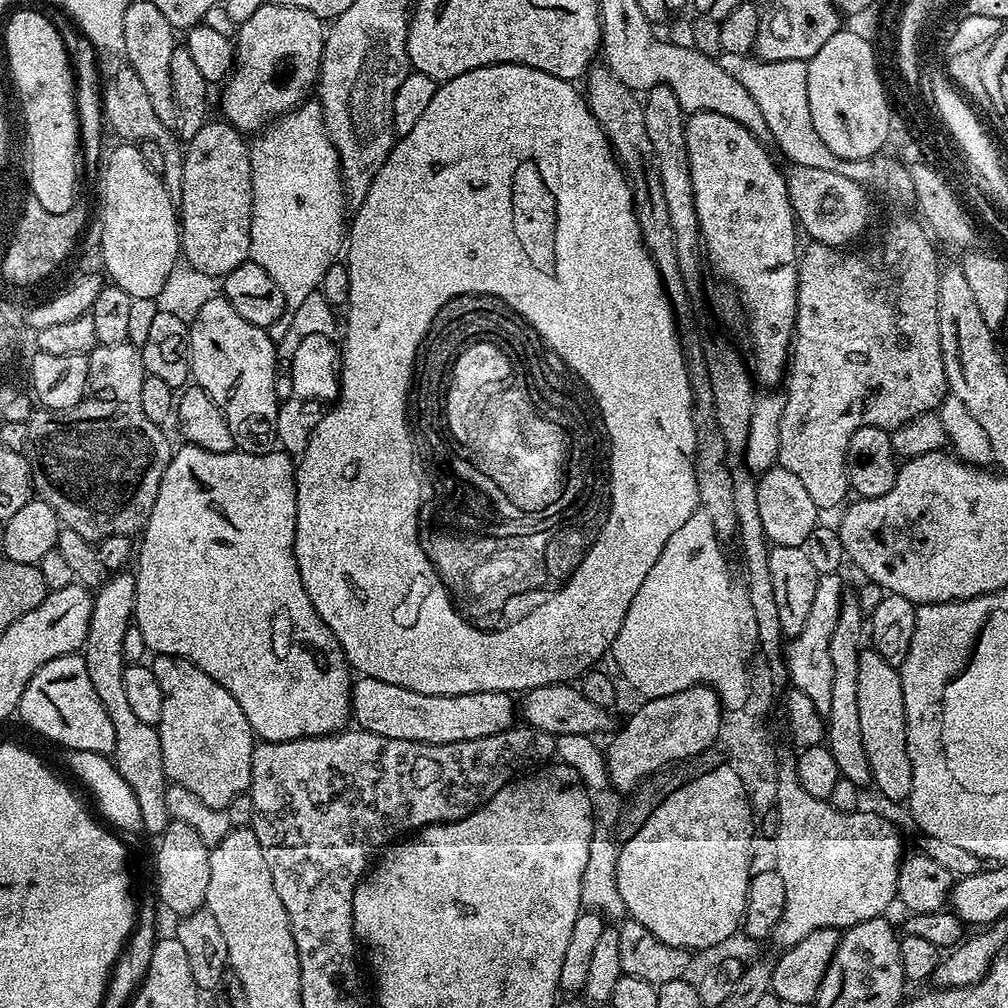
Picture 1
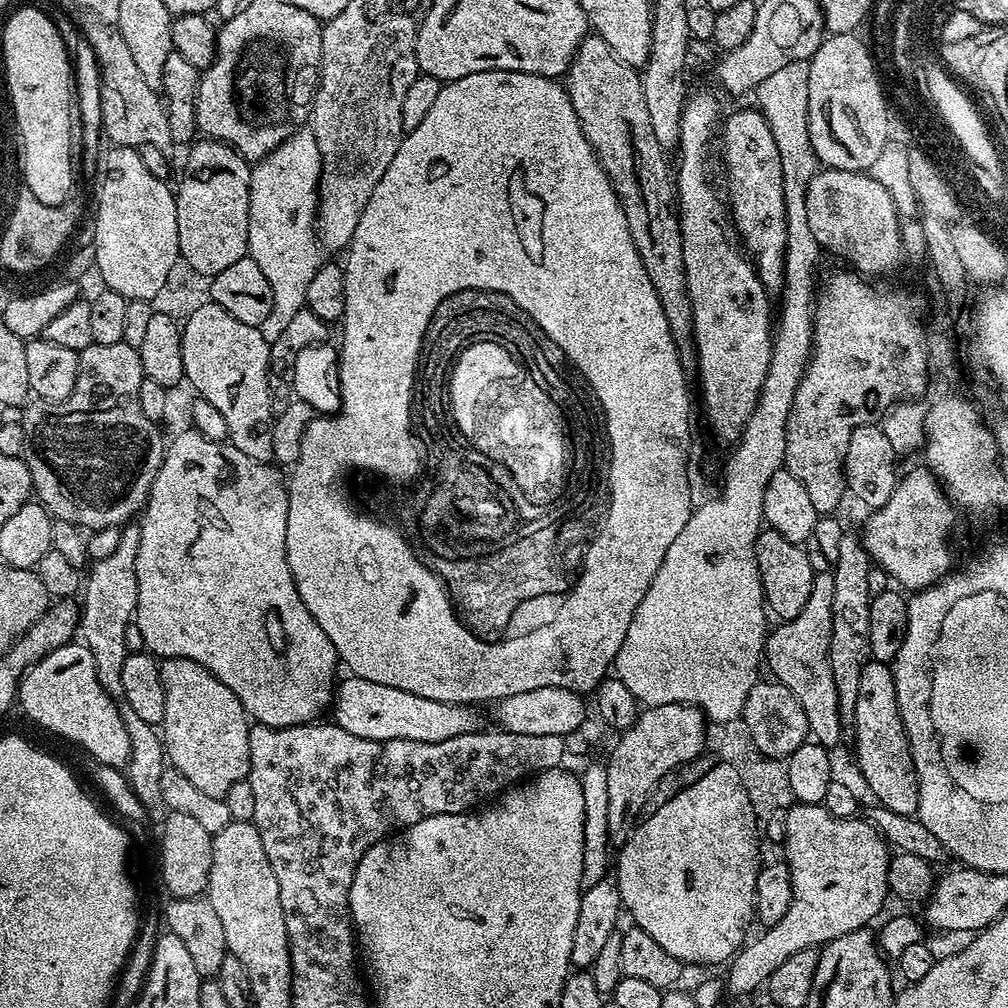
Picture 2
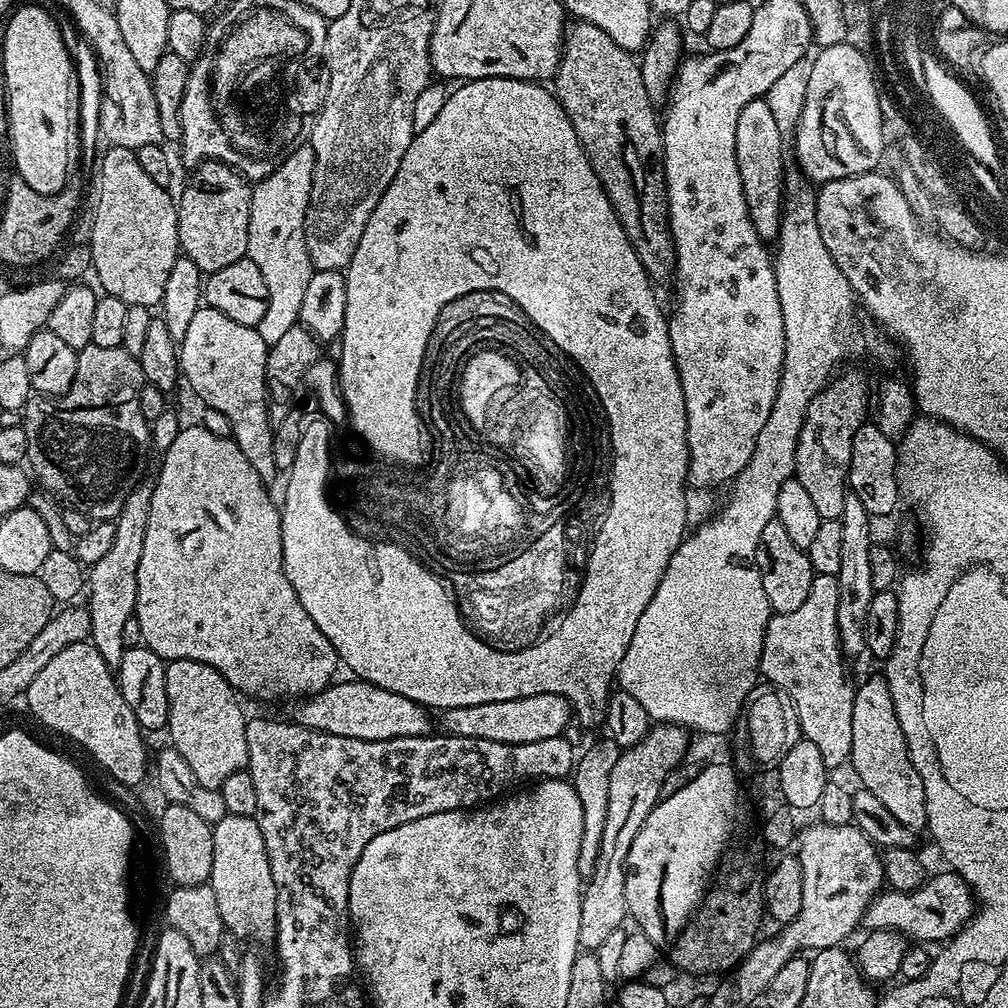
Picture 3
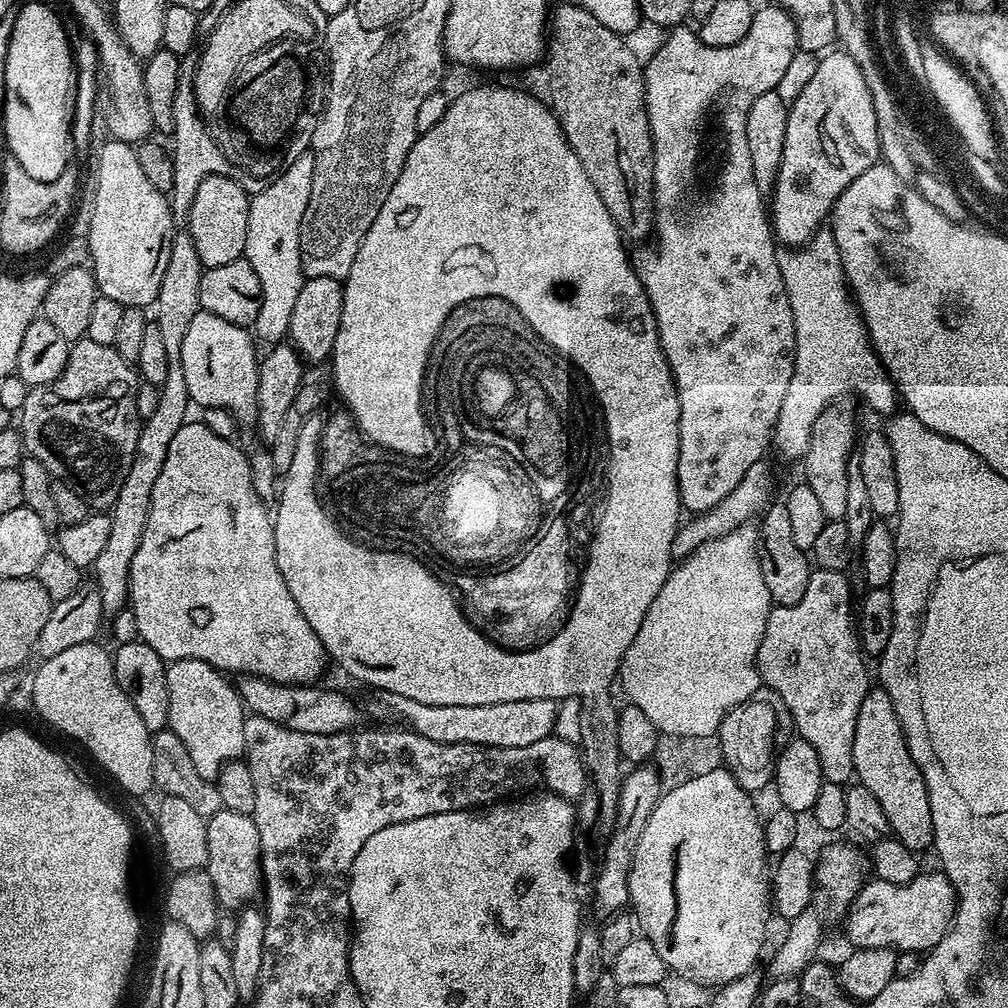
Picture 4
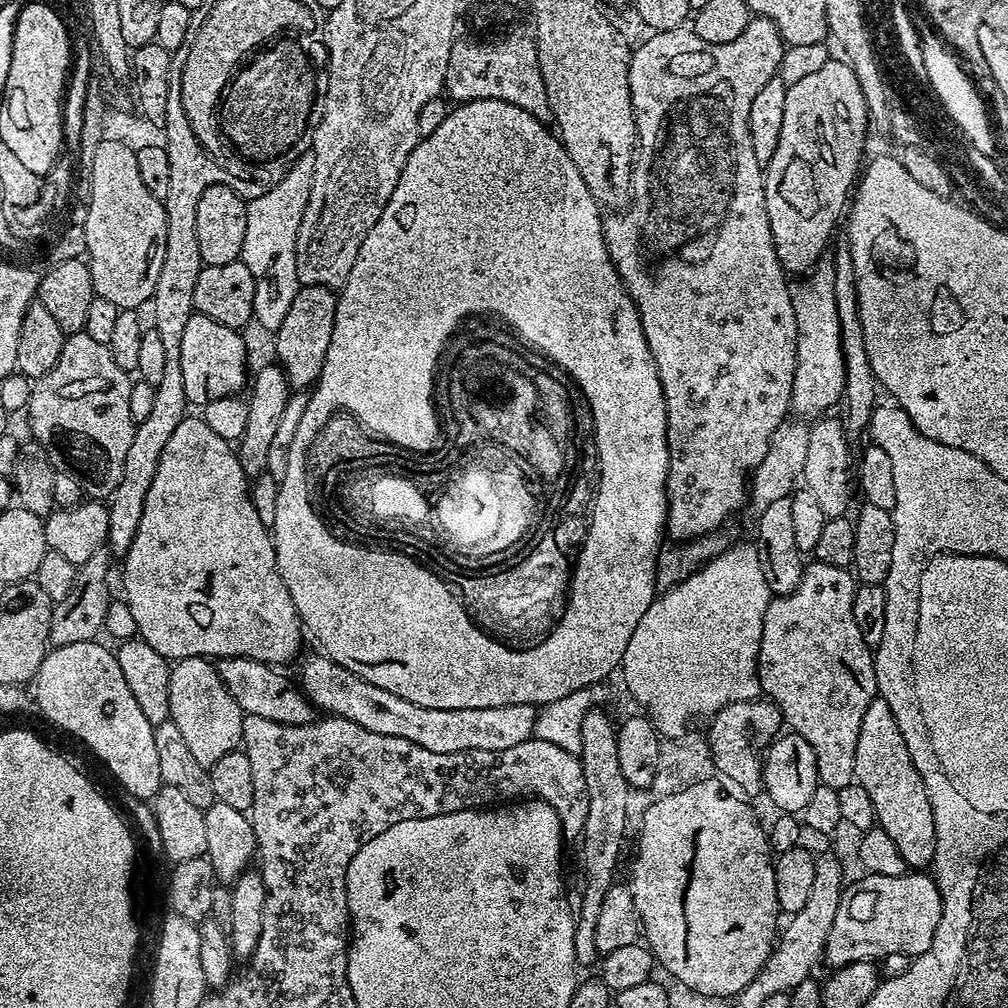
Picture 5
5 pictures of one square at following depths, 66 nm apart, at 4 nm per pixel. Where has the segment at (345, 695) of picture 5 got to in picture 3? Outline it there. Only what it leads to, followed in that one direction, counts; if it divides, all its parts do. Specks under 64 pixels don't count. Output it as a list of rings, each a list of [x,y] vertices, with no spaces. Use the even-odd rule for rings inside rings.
[[[530,694],[522,698],[510,698],[510,702],[486,702],[478,706],[449,708],[443,713],[443,731],[449,736],[473,736],[507,744],[542,742],[542,738],[564,736],[570,705],[565,696],[558,694]]]

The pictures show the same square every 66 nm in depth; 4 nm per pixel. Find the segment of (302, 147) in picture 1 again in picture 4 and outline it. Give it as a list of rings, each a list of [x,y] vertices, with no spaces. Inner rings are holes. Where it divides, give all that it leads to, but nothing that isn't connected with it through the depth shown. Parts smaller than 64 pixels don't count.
[[[306,151],[286,170],[275,177],[271,184],[255,193],[248,201],[248,225],[243,259],[254,266],[262,286],[262,306],[258,310],[254,328],[258,336],[278,336],[284,340],[290,326],[290,310],[302,290],[305,274],[300,257],[300,227],[302,214],[310,202],[310,186],[314,182],[314,158]]]

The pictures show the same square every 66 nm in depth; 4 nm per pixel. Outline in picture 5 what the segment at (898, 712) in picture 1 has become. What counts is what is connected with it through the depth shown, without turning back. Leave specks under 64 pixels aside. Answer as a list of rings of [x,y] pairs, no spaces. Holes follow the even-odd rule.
[[[879,698],[870,702],[862,717],[862,730],[858,730],[855,781],[870,794],[876,811],[875,823],[890,836],[907,867],[927,869],[936,859],[934,810],[930,806],[922,774],[918,774],[918,766],[914,766],[914,758],[910,758],[910,750],[906,750],[906,738],[902,738],[902,730],[898,730],[898,718],[894,718],[894,710]]]

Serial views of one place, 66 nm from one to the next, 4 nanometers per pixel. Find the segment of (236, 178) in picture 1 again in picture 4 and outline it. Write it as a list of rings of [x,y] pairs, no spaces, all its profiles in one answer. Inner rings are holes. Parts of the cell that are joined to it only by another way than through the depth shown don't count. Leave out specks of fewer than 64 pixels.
[[[211,176],[202,182],[202,186],[198,186],[198,194],[194,194],[194,206],[190,206],[186,231],[192,236],[198,258],[205,268],[226,266],[226,262],[234,262],[243,257],[249,199],[249,193],[238,180],[230,177]]]

